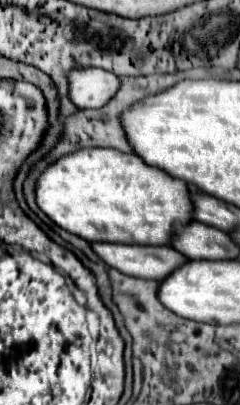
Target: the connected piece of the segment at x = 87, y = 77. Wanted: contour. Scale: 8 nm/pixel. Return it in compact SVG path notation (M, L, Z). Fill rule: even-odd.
M102 68L70 72L70 98L78 108L102 108L118 92L120 78Z

